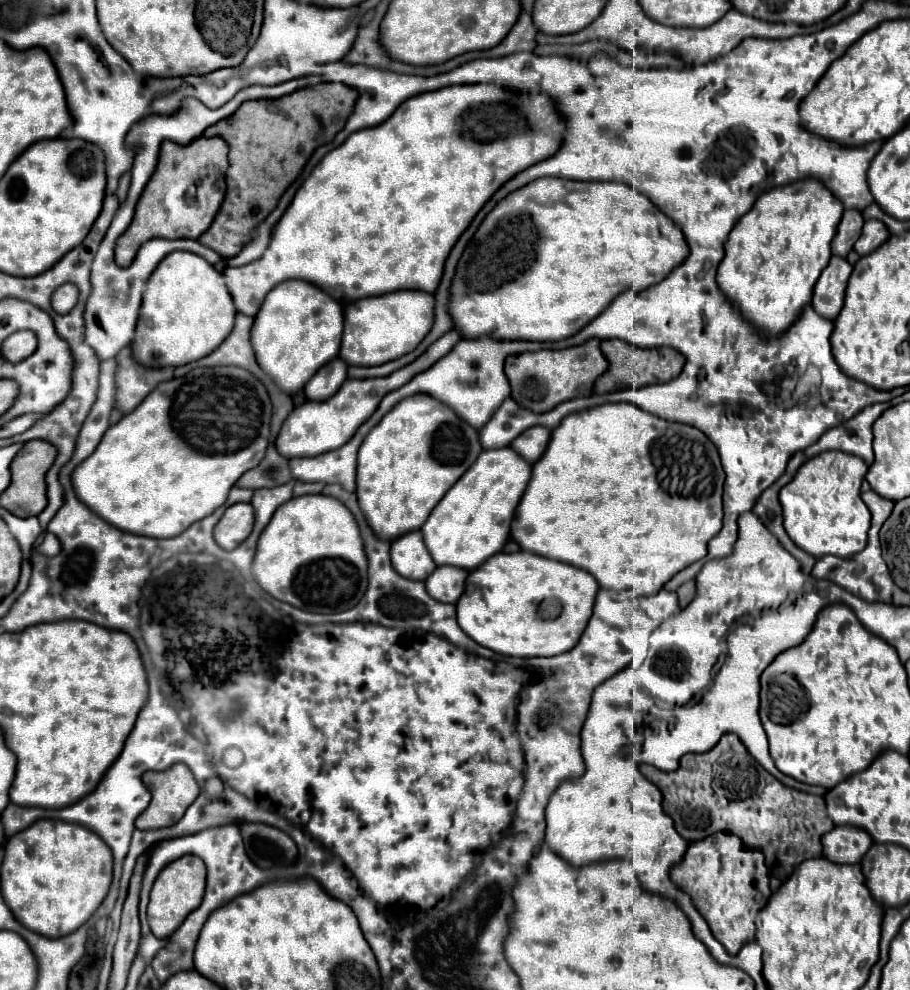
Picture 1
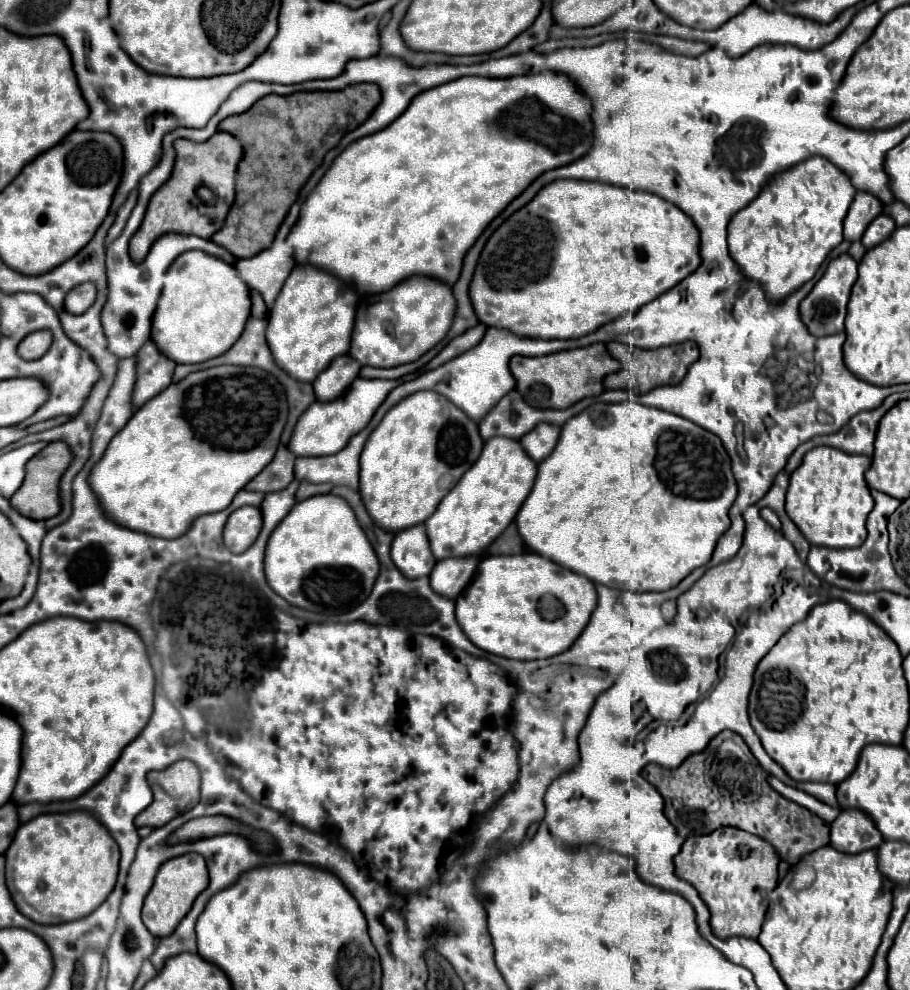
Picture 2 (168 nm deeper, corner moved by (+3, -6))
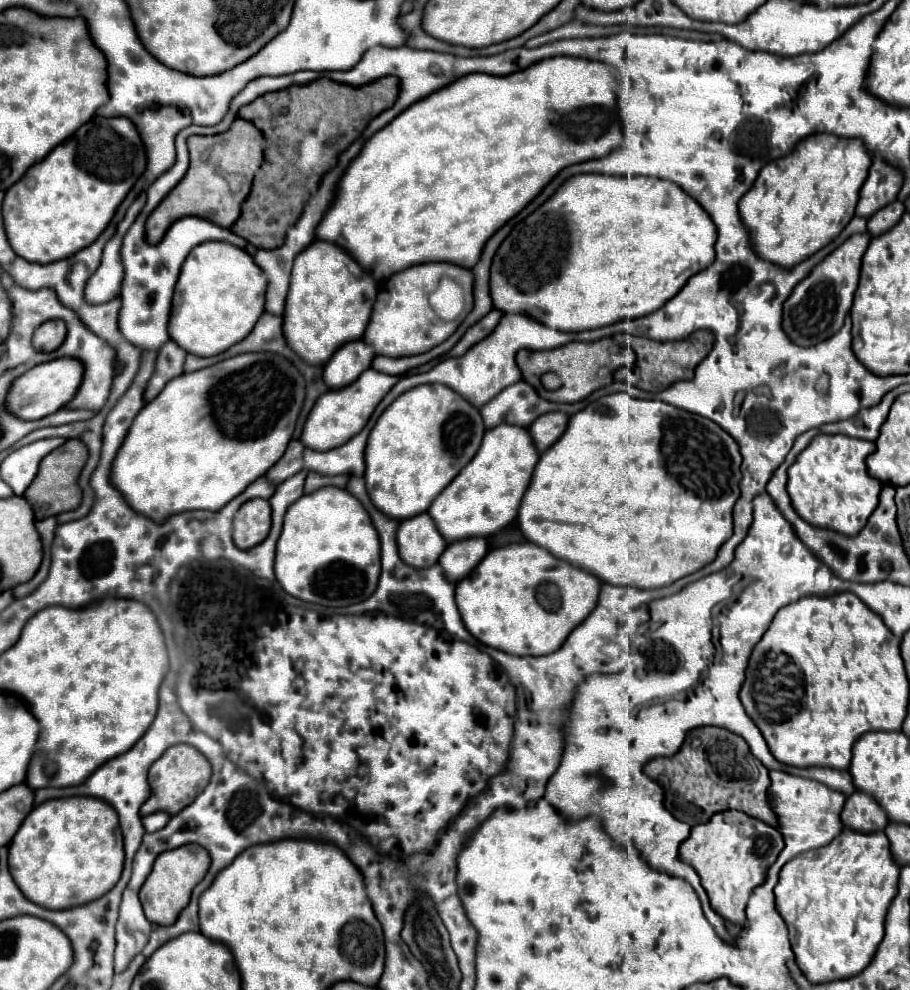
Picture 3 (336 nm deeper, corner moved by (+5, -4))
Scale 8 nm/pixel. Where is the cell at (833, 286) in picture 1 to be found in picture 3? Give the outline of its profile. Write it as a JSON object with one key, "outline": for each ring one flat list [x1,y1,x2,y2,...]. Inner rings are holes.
{"outline":[[852,234,844,244,840,244,834,252,830,252,820,264,814,266,814,270,800,280,790,296,786,298,782,306,782,330,788,334,788,338,798,346,814,346,830,336,834,336,842,324,844,318,852,306,854,292,858,288,860,278,860,266,862,256,868,248,870,234]]}

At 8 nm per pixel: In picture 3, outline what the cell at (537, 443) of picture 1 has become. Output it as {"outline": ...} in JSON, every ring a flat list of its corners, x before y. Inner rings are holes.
{"outline":[[550,412,550,414,544,414,542,418,536,418,528,430,538,450,544,452,562,436,566,426,568,426,568,416,564,412]]}

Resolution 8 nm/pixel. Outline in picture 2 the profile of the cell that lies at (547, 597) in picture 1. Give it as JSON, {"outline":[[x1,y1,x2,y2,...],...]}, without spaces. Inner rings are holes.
{"outline":[[538,554,484,556,468,588,456,598,456,620,472,644,512,660,540,660,566,652,596,608,596,586]]}

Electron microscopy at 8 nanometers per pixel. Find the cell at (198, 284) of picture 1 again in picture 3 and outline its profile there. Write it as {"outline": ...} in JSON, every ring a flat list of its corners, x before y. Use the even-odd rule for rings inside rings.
{"outline":[[204,242,188,254,182,266,182,274,178,278,172,302,170,338,190,354,216,356,250,334,260,314,264,312,264,302,266,302,266,278,262,270,254,266,254,258,246,250,228,242]]}

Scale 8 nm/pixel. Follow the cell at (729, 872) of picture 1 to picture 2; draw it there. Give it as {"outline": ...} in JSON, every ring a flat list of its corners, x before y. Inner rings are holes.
{"outline":[[718,828,708,836,688,838,674,858,676,876,698,890,710,910,712,932,722,940,732,936,758,938,770,902,768,896,776,888,778,862,772,844,736,828]]}

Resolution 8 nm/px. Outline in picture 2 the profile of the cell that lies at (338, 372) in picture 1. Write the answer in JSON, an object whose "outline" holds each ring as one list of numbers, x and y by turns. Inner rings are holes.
{"outline":[[338,356,312,384,316,400,320,402,336,400,336,396,340,396,340,392,344,392,344,388,352,384,358,370,360,364,356,364,356,360,352,360,350,356]]}

